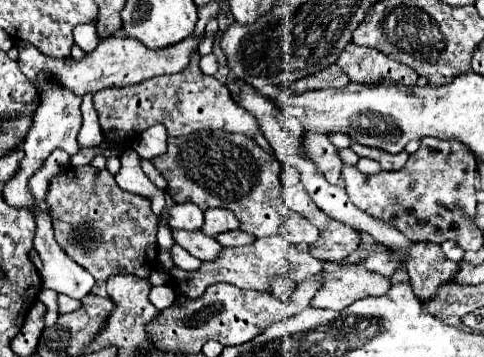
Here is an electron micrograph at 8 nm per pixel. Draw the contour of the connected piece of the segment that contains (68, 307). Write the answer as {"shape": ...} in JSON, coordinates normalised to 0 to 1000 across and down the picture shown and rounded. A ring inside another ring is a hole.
{"shape":[[[120,826],[120,860],[124,860],[124,877],[140,877],[140,871],[157,871],[157,860],[165,866],[169,860],[169,843],[145,838],[136,826]]]}

